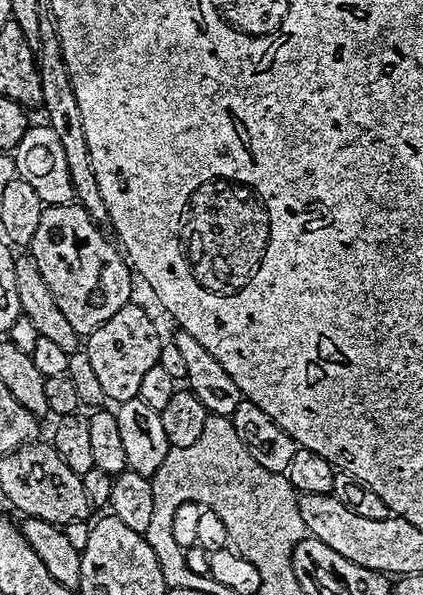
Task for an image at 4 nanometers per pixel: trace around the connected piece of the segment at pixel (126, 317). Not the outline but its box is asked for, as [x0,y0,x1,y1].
[85,305,164,403]

